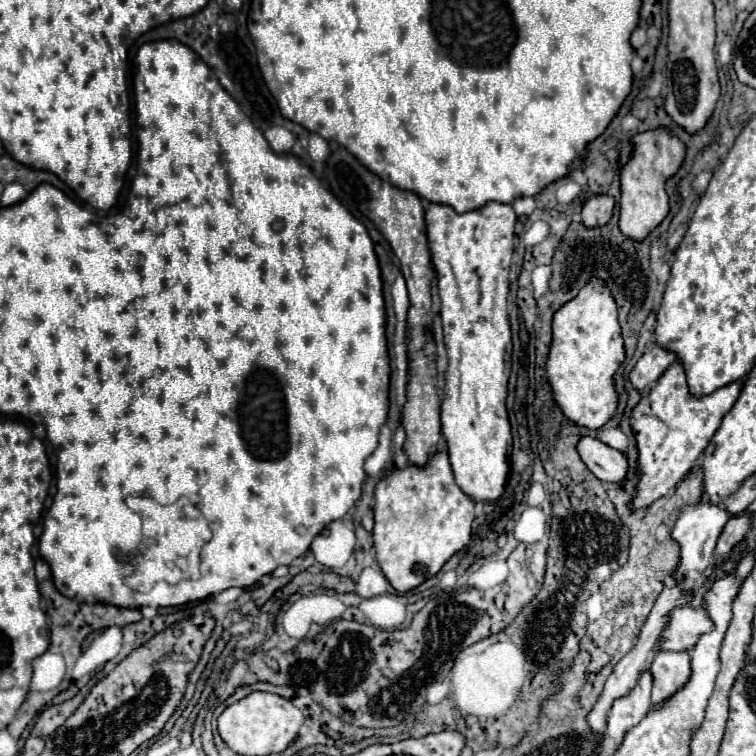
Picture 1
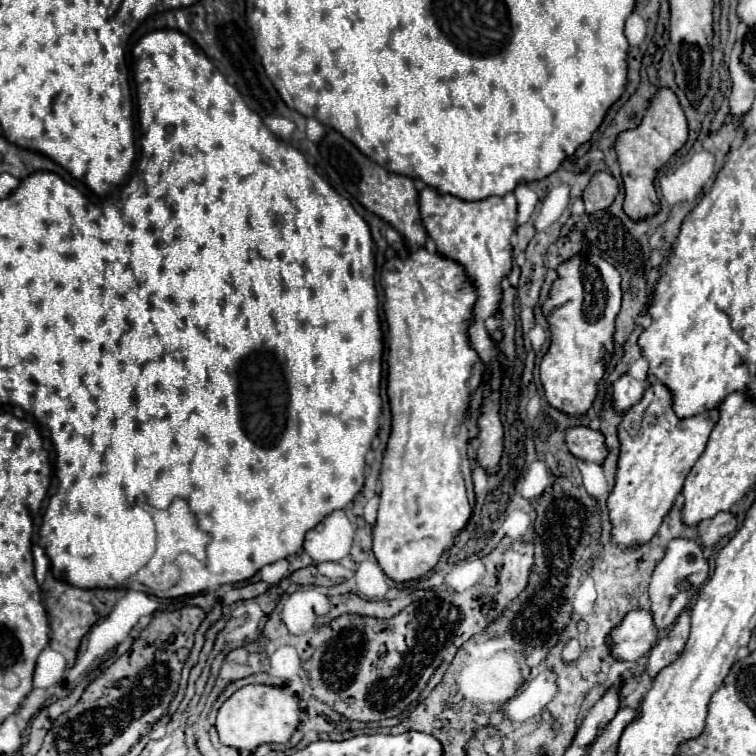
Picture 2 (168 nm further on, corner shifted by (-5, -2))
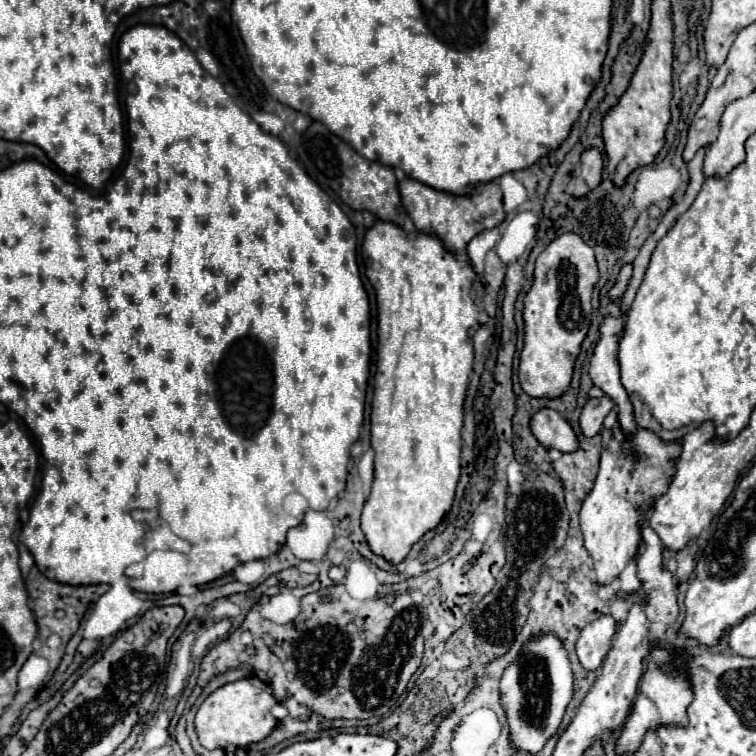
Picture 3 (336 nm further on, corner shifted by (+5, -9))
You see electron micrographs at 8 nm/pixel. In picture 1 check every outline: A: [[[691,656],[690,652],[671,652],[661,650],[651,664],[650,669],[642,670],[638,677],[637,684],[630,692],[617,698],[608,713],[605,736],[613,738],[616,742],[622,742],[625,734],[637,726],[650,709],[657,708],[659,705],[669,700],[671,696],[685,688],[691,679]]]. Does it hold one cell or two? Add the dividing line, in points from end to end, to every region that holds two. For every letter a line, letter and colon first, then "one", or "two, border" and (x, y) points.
A: two, border (650, 668), (652, 673), (650, 705), (652, 708)

